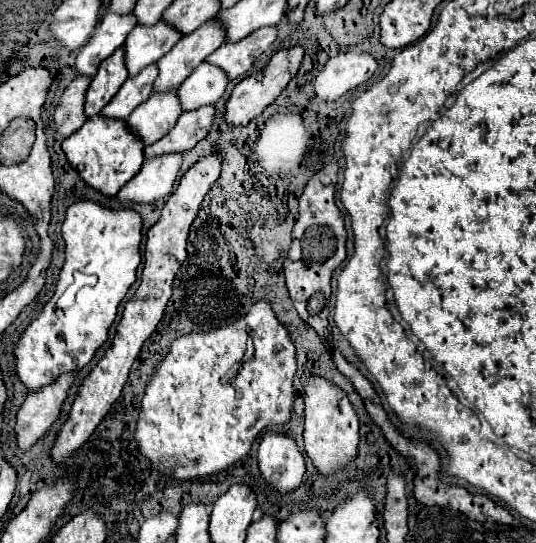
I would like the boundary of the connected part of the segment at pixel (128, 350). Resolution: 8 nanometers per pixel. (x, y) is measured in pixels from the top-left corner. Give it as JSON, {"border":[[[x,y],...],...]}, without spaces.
{"border":[[[217,150],[211,152],[209,156],[199,158],[179,180],[179,186],[169,196],[169,200],[165,202],[163,214],[157,220],[157,224],[153,224],[149,228],[147,244],[145,244],[145,266],[143,266],[141,286],[137,288],[131,302],[125,304],[123,318],[119,322],[117,336],[113,340],[111,350],[105,352],[105,356],[91,370],[91,374],[85,378],[85,382],[81,384],[81,388],[77,392],[77,398],[71,406],[71,412],[69,412],[69,420],[61,428],[59,438],[57,438],[55,446],[51,448],[51,456],[53,456],[55,462],[65,462],[65,458],[69,458],[75,450],[79,450],[79,446],[83,446],[83,442],[91,436],[91,432],[99,426],[103,416],[109,412],[111,404],[119,398],[131,364],[135,362],[143,342],[155,332],[155,328],[157,328],[157,324],[159,324],[159,320],[165,312],[165,306],[171,298],[173,278],[175,278],[177,270],[181,268],[181,264],[187,260],[189,228],[191,228],[199,208],[201,208],[201,202],[203,202],[205,194],[215,184],[215,180],[219,180],[221,162],[223,162],[223,158],[221,158],[221,152],[217,152]]]}

